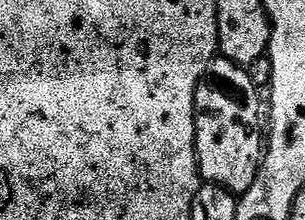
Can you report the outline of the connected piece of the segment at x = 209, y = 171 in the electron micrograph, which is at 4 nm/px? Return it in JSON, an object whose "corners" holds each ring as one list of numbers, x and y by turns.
{"corners":[[215,56,200,79,194,96,196,159,203,182,241,195,252,187,264,152,264,97,243,66]]}

